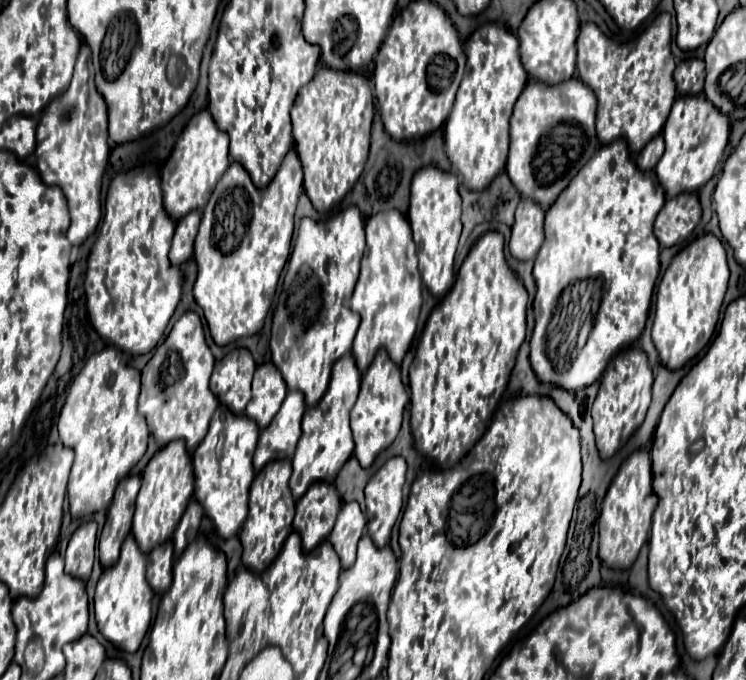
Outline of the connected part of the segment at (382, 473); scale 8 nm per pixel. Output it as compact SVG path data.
M388 459L366 485L368 535L380 549L388 545L390 531L402 509L402 487L406 481L406 461Z

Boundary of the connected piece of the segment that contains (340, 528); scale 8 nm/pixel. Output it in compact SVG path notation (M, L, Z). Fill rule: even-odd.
M344 503L338 513L336 525L328 537L328 541L332 543L334 551L342 561L342 569L348 569L356 561L356 545L364 533L364 527L366 527L366 517L360 505Z

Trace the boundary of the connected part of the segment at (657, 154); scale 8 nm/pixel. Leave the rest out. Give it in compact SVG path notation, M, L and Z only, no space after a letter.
M656 135L656 137L638 153L638 157L636 157L638 169L642 169L642 171L654 169L656 163L660 161L662 153L664 153L664 139L662 139L662 135Z

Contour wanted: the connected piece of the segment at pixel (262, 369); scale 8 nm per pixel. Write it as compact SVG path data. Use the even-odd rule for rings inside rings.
M274 363L260 365L252 381L252 399L246 407L246 417L256 421L260 429L266 429L274 415L280 411L286 393L286 383L282 381L282 375Z

